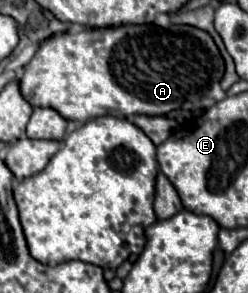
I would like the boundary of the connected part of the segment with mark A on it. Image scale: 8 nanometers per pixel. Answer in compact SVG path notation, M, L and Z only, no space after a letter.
M126 24L126 26L110 26L110 28L84 28L78 32L64 32L64 34L54 34L36 54L34 58L24 66L24 74L20 76L20 88L22 88L22 96L32 104L32 106L48 106L58 110L66 120L76 120L76 122L86 122L90 118L98 118L98 116L132 116L132 114L144 114L144 116L162 116L168 112L178 110L184 102L200 102L202 96L210 90L210 86L216 80L222 80L226 70L224 58L216 46L216 42L212 40L212 36L206 30L188 26L188 24L172 24L170 28L160 28L156 24Z

